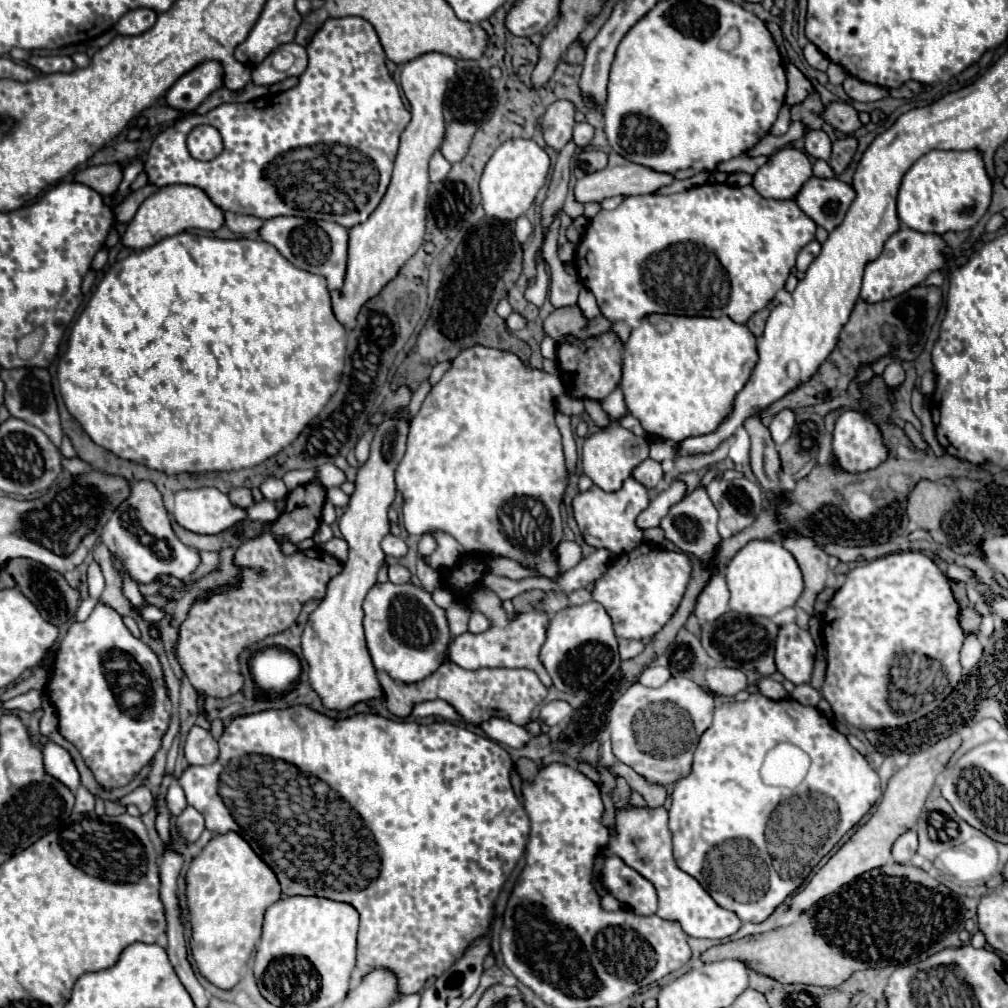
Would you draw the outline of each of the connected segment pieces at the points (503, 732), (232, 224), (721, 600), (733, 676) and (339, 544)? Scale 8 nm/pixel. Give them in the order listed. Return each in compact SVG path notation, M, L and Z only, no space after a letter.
M489 718L485 722L479 724L479 728L495 742L499 744L505 744L505 746L515 746L515 748L521 748L527 744L529 740L529 734L523 726L517 726L517 724L511 724L509 720L503 720L503 718Z
M225 212L225 226L235 234L249 234L263 226L263 220L255 216L241 216L235 212Z
M719 568L719 572L711 572L711 580L707 580L707 588L703 588L703 592L699 592L697 596L695 616L699 618L699 622L711 622L723 616L727 612L725 600L729 600L729 590L723 568Z
M709 668L705 678L707 686L723 696L735 696L739 690L747 688L747 678L737 668Z
M331 538L329 542L325 542L321 546L325 552L329 552L331 556L335 556L339 562L345 562L347 560L347 542L341 540L341 538Z

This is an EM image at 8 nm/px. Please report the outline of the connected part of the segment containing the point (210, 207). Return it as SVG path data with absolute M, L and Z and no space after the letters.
M173 184L173 186L165 186L161 190L157 190L155 194L151 194L137 210L137 214L133 216L133 220L127 224L127 230L123 234L123 246L131 248L131 250L143 250L149 248L153 244L157 244L159 240L191 230L191 228L199 228L199 230L219 230L223 226L223 212L209 200L209 196L195 188L195 186L185 186L185 184Z

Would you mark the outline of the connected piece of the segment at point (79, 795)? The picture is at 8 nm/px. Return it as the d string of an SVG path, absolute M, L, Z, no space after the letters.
M79 786L77 792L75 792L75 798L77 798L77 802L75 802L75 810L77 810L79 814L83 814L83 812L91 812L91 810L95 808L95 796L93 796L87 788Z

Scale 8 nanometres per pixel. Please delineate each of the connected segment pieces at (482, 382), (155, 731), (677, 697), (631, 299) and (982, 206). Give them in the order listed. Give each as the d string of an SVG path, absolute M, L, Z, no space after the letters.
M473 346L463 350L455 360L453 368L443 374L443 378L433 386L429 396L425 398L421 410L413 416L411 428L409 428L409 440L403 460L399 462L395 470L395 482L397 490L403 494L403 524L409 534L425 534L431 530L443 530L451 534L469 554L481 554L487 552L491 556L505 556L513 558L523 564L533 564L539 570L539 576L555 578L557 566L555 566L555 548L561 542L561 514L559 504L563 500L563 492L567 486L567 470L565 470L565 456L563 456L563 444L561 444L561 432L553 418L553 400L565 392L565 384L559 374L547 374L543 370L533 370L525 366L515 354L485 348L485 346Z
M97 604L85 622L73 622L61 638L47 694L59 718L59 732L77 746L105 790L127 786L153 760L171 720L159 658L131 636L113 608L103 604Z
M671 678L661 688L647 688L635 682L613 704L609 714L613 754L619 762L629 764L649 782L669 786L689 774L693 752L699 736L711 724L711 714L713 698L687 678Z
M701 184L695 188L689 188L681 194L669 194L669 196L629 196L625 198L615 210L601 210L595 218L591 218L587 232L581 240L581 244L577 246L575 252L575 268L579 278L583 280L583 284L593 292L593 296L597 298L597 306L601 310L603 316L607 316L609 320L617 322L617 320L641 320L647 314L681 314L681 316L729 316L733 322L737 324L745 324L751 314L763 310L777 294L777 290L781 290L785 286L785 280L789 276L791 266L795 266L795 258L799 254L799 250L809 244L811 240L815 240L815 222L811 218L807 218L801 208L793 202L793 200L767 200L763 198L753 186L729 186L729 184Z
M931 150L921 156L903 176L897 214L899 220L917 232L945 234L949 230L973 228L989 210L993 180L979 150Z

